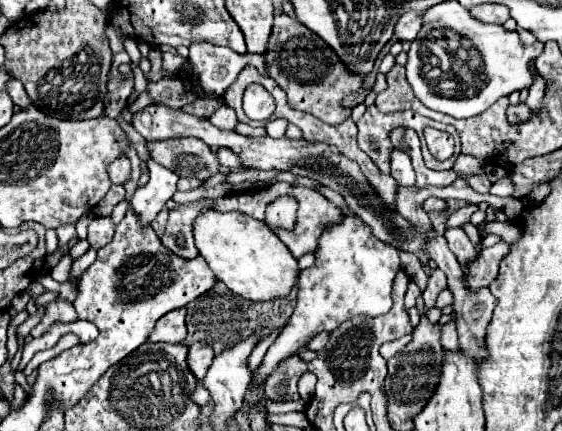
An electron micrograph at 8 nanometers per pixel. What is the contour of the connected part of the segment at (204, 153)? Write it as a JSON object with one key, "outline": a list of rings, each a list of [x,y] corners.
{"outline":[[[169,138],[169,140],[153,140],[145,142],[149,158],[163,168],[175,172],[181,178],[195,176],[199,180],[207,180],[217,174],[219,164],[215,154],[201,140],[189,138]]]}

